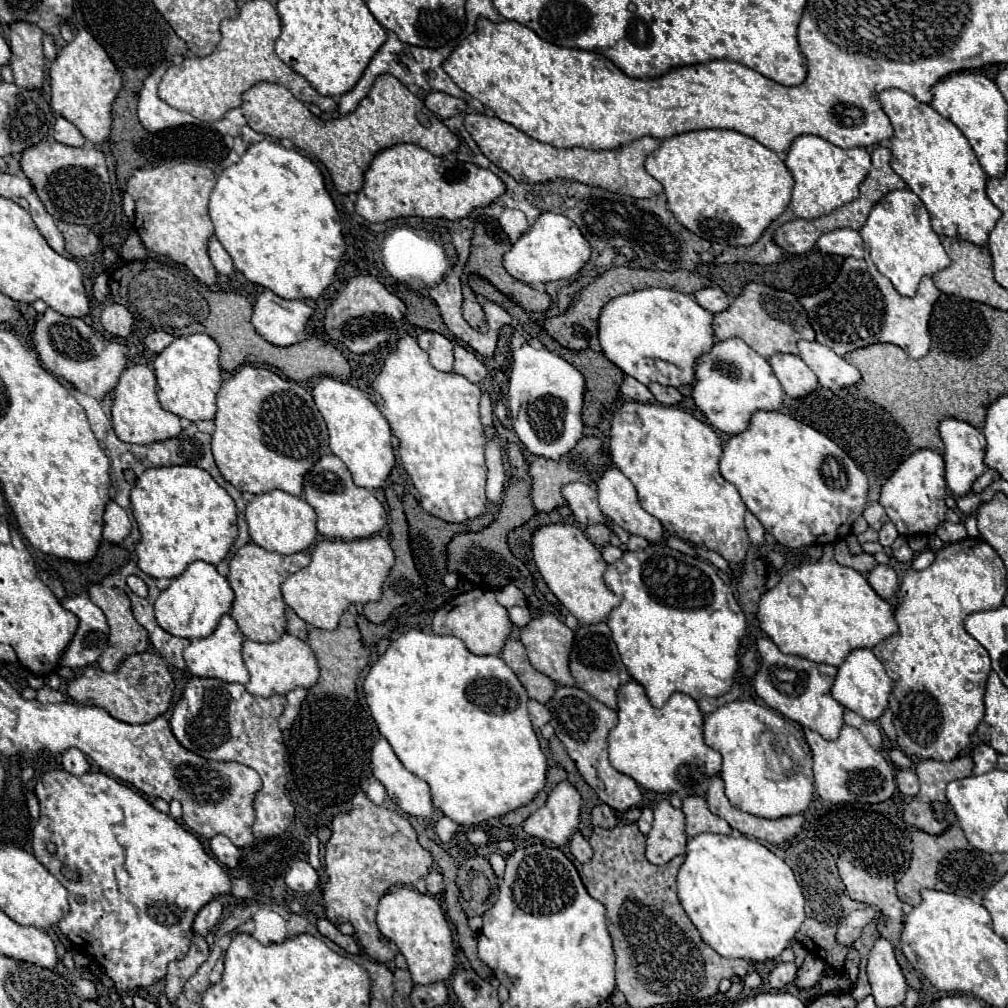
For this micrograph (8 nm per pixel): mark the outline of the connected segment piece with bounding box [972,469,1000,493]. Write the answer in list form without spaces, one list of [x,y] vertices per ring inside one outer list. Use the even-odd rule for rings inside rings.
[[[986,469],[976,481],[974,481],[974,485],[972,485],[972,491],[974,493],[980,493],[980,491],[984,491],[992,481],[996,481],[1000,475],[994,471],[994,469]]]

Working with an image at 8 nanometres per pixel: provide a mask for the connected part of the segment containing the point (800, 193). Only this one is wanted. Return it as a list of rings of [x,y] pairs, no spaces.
[[[800,135],[786,155],[786,167],[794,177],[792,211],[802,219],[816,219],[858,197],[858,185],[870,169],[870,153],[864,147],[840,149],[816,135]]]

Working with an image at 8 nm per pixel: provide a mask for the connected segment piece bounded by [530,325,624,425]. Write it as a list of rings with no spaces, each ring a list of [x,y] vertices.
[[[530,325],[530,329],[532,329],[532,335],[548,349],[548,351],[552,351],[552,353],[556,353],[556,355],[560,355],[562,359],[566,359],[568,363],[572,363],[582,375],[584,375],[584,381],[586,381],[586,391],[584,391],[584,407],[582,407],[582,419],[584,419],[584,423],[586,425],[598,425],[598,421],[600,421],[600,417],[602,417],[602,413],[614,403],[614,399],[618,397],[618,387],[620,387],[620,383],[622,383],[622,379],[624,379],[624,373],[614,365],[614,363],[610,363],[608,359],[606,359],[606,355],[604,353],[598,353],[598,351],[594,351],[594,349],[582,349],[582,351],[570,351],[570,349],[566,349],[566,347],[562,347],[558,341],[554,341],[544,329],[534,329],[532,325]]]

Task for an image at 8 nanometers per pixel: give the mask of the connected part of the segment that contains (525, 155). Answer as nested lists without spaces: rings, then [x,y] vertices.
[[[470,113],[464,117],[464,127],[480,147],[480,151],[502,171],[522,183],[544,183],[554,179],[570,179],[594,187],[608,189],[612,193],[628,195],[628,197],[656,197],[662,193],[662,185],[650,177],[644,169],[644,159],[658,147],[654,137],[640,137],[628,145],[622,145],[612,151],[590,151],[582,147],[572,149],[556,149],[552,145],[540,143],[514,125],[500,121],[498,117],[488,117],[484,113]]]

